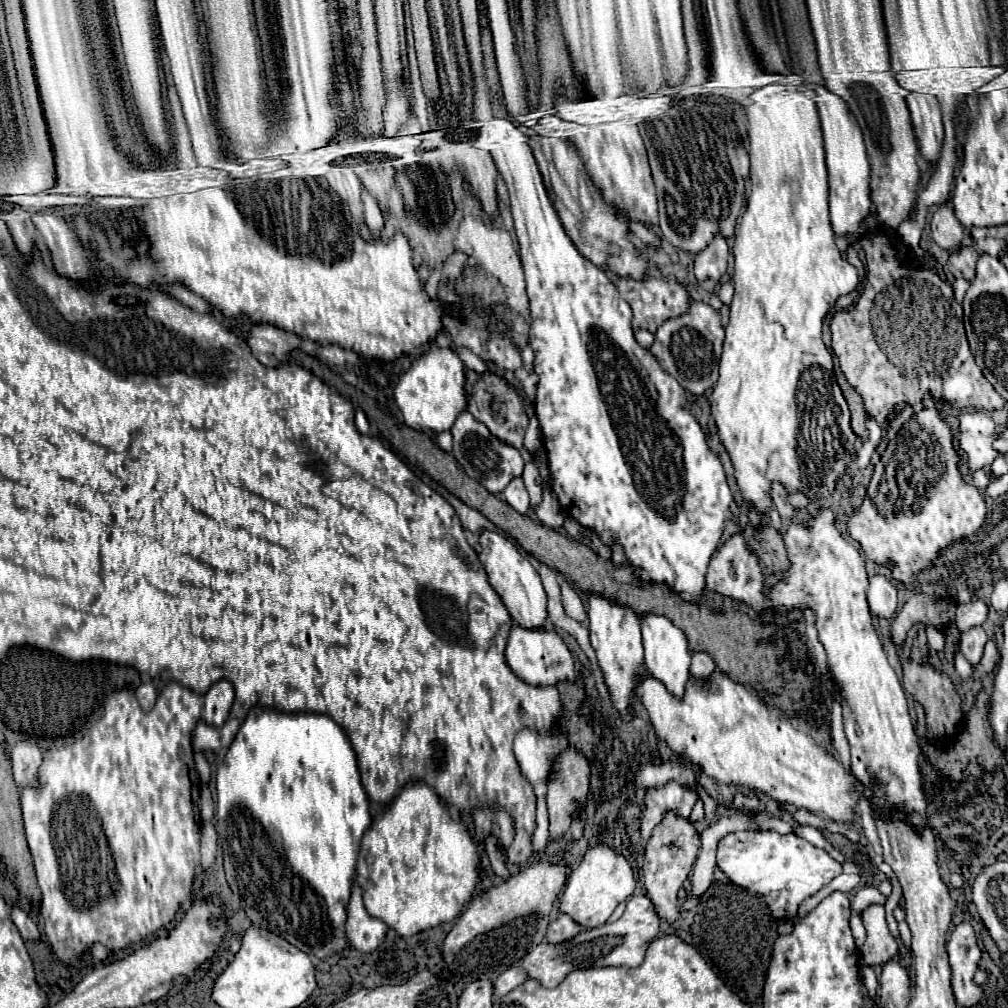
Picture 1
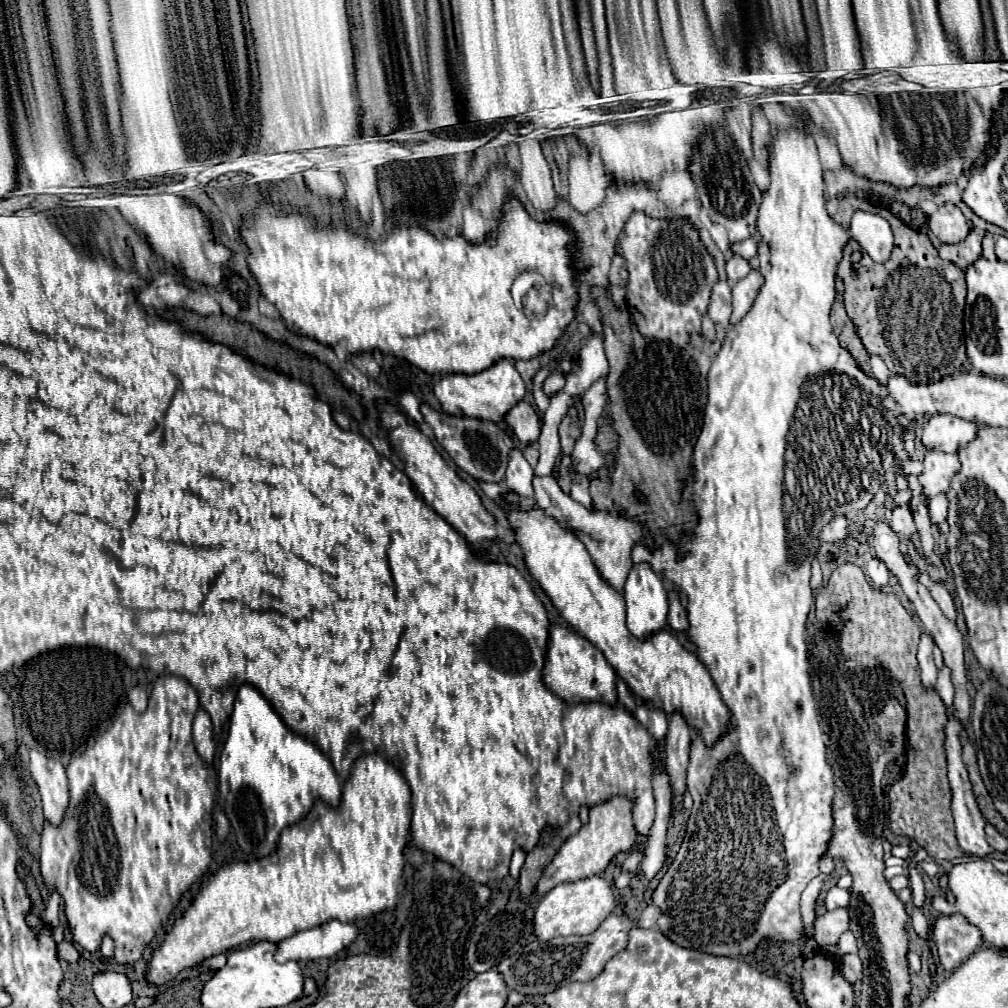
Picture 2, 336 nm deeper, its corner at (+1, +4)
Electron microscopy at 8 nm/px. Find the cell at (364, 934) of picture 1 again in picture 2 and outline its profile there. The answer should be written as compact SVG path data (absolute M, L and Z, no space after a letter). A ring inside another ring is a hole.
M328 921L322 927L312 927L294 933L292 937L278 943L276 961L316 961L328 959L342 949L346 949L358 937L358 927L354 923Z

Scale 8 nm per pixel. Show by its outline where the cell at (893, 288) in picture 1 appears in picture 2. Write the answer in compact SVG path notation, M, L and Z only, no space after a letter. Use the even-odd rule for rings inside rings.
M846 195L840 199L838 211L834 215L834 221L842 227L848 227L848 219L854 211L870 211L882 215L894 231L896 245L892 251L892 257L886 263L874 263L868 255L862 257L858 263L858 277L852 279L852 283L844 283L844 307L848 317L852 319L856 327L856 335L860 337L864 349L870 355L878 355L884 359L886 367L896 373L904 375L914 385L926 385L936 383L948 375L954 375L960 371L960 367L968 361L966 345L964 345L964 303L966 303L966 281L964 271L942 261L938 257L938 251L930 243L930 239L914 229L910 229L906 223L902 223L896 215L892 215L888 209L874 207L864 199L858 199L856 195Z

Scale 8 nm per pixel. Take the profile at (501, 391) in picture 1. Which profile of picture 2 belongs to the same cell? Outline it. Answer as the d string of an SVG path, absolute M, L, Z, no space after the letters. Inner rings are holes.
M526 401L516 403L506 415L504 415L506 427L514 431L514 435L522 443L534 443L538 441L540 435L540 417L536 415L534 407L528 405Z

